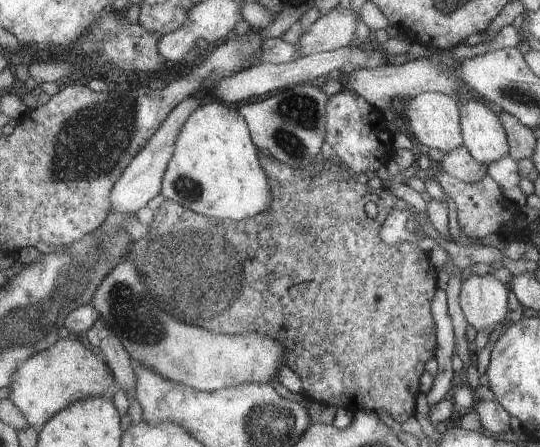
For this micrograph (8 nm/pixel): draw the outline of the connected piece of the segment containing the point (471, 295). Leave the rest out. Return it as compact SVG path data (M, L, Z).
M470 274L459 288L459 306L466 323L478 333L488 335L500 321L505 320L508 313L506 297L504 285L490 274L482 277Z

